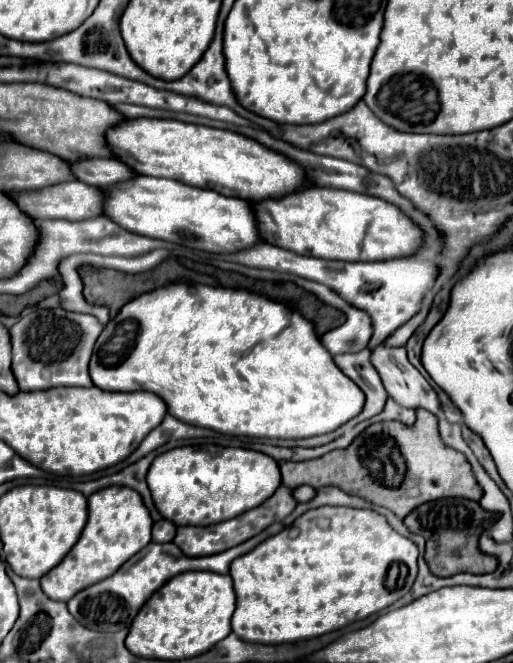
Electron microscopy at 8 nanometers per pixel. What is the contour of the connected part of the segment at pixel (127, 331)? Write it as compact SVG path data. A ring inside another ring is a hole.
M172 284L164 288L156 288L152 292L146 292L134 300L130 300L116 318L112 318L100 338L96 340L96 348L90 360L90 376L94 384L102 390L118 390L118 392L134 392L134 390L148 390L158 394L166 406L168 414L174 418L194 424L194 426L204 426L212 428L224 434L246 434L246 436L266 436L266 438L312 438L320 434L334 432L364 408L364 392L344 376L336 368L336 362L332 354L320 344L320 338L314 334L314 326L310 320L306 320L300 312L274 302L270 298L264 298L260 294L252 294L246 290L232 290L232 288L214 288L214 286L204 286L204 284Z

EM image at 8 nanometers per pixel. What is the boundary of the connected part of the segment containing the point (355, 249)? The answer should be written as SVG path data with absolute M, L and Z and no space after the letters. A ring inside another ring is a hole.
M304 188L294 196L284 196L280 200L256 202L256 218L260 232L268 244L292 250L304 256L316 256L326 260L392 260L396 256L412 256L420 244L424 244L424 230L410 220L398 206L360 192L336 190L336 188Z

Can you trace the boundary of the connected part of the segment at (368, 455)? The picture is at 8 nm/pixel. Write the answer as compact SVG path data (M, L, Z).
M420 408L416 416L416 424L410 428L402 422L372 424L344 450L332 450L320 458L306 462L280 462L282 484L288 488L302 484L308 484L312 488L338 486L348 494L362 496L372 504L390 508L400 520L408 516L412 508L418 508L428 500L452 496L478 502L484 492L476 482L466 456L442 444L438 434L438 420L432 412Z

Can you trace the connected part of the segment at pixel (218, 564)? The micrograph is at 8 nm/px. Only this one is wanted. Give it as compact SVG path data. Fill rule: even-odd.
M262 534L254 536L252 540L246 540L244 544L238 544L236 548L230 548L226 552L220 554L212 554L212 556L202 556L202 558L190 558L184 556L180 552L180 548L176 548L172 542L170 544L158 544L158 542L150 542L146 548L142 548L138 554L134 554L126 564L120 566L120 570L116 574L112 574L110 578L78 592L72 600L68 600L68 610L70 614L86 628L90 630L98 630L98 632L118 632L122 628L130 628L132 620L136 618L138 610L142 608L142 604L162 586L166 584L172 576L180 574L180 572L188 572L188 570L212 570L218 574L228 574L230 562L236 556L242 556L246 552L250 552L252 548L256 548L262 542Z

